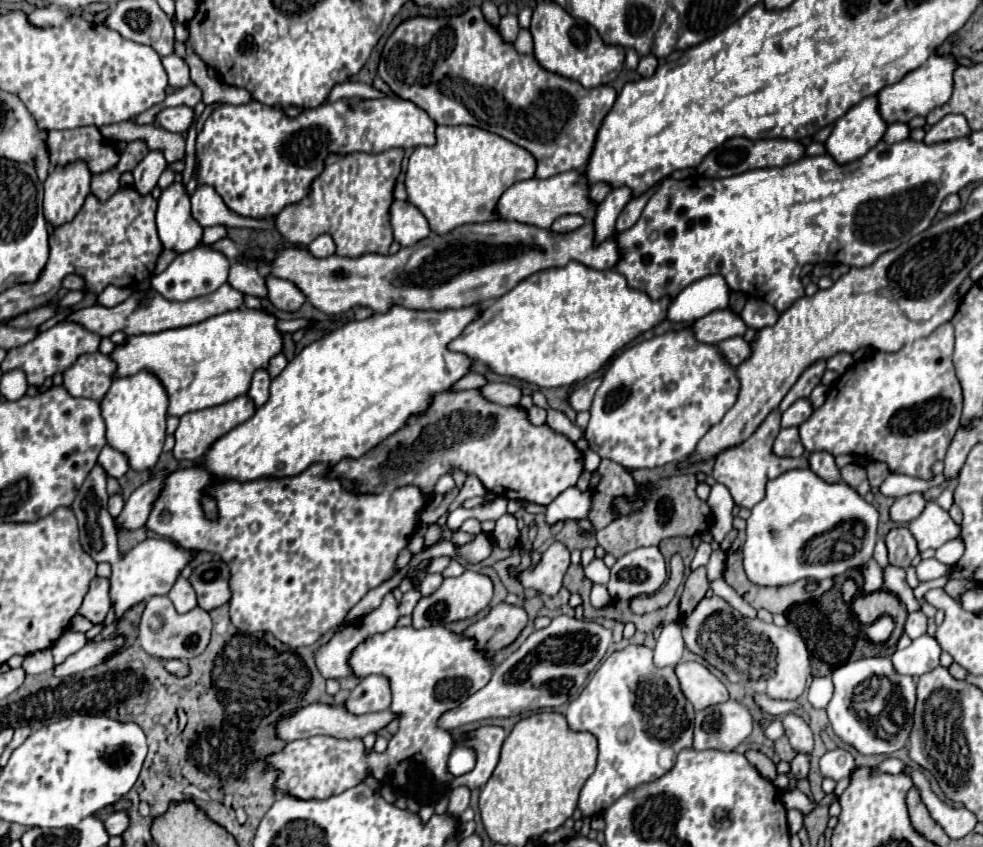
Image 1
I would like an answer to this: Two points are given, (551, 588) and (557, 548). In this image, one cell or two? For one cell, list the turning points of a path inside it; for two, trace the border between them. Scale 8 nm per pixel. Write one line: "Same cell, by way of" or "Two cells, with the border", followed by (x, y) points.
Same cell, by way of (549, 572)

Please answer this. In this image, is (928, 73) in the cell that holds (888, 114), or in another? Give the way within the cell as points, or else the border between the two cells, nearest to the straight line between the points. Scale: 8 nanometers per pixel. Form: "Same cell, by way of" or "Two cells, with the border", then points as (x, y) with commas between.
Same cell, by way of (887, 109), (903, 99)

